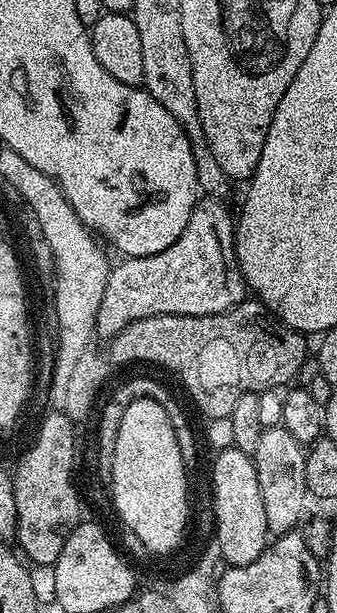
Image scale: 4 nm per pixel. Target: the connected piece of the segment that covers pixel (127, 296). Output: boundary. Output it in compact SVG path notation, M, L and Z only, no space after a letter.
M202 196L192 209L191 217L179 237L163 249L163 253L149 254L147 257L128 256L119 265L110 268L107 285L100 299L99 313L96 314L96 327L102 340L110 340L131 322L161 314L185 316L207 316L219 314L241 303L247 295L245 279L238 265L233 245L235 217L227 209L224 200Z

